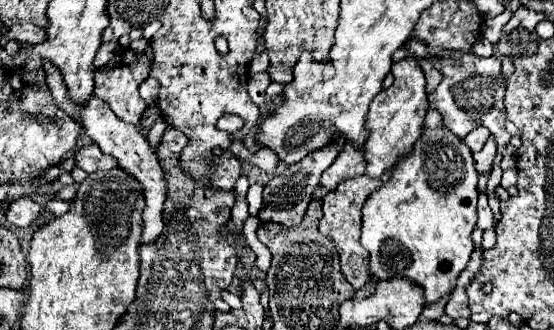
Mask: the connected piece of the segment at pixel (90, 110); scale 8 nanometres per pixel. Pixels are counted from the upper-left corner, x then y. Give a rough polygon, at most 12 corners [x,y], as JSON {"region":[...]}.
{"region":[[59,78],[53,102],[145,188],[143,238],[163,230],[165,174],[137,126],[103,98],[75,104]]}

